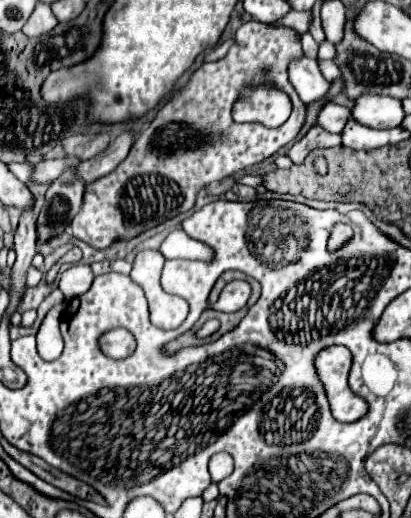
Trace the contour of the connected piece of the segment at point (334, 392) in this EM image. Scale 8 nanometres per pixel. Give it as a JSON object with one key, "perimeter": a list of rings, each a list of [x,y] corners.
{"perimeter":[[[322,355],[316,359],[316,371],[326,387],[332,415],[338,421],[354,423],[364,417],[364,413],[368,413],[368,403],[350,391],[348,379],[336,379],[336,373],[328,373],[328,367],[322,367]]]}

